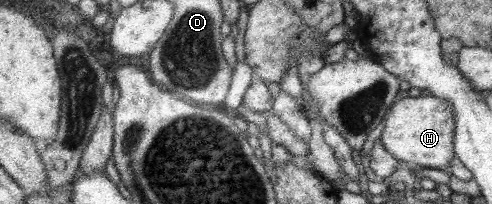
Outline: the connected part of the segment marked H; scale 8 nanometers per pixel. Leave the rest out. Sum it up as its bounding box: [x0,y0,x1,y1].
[379,94,455,171]

